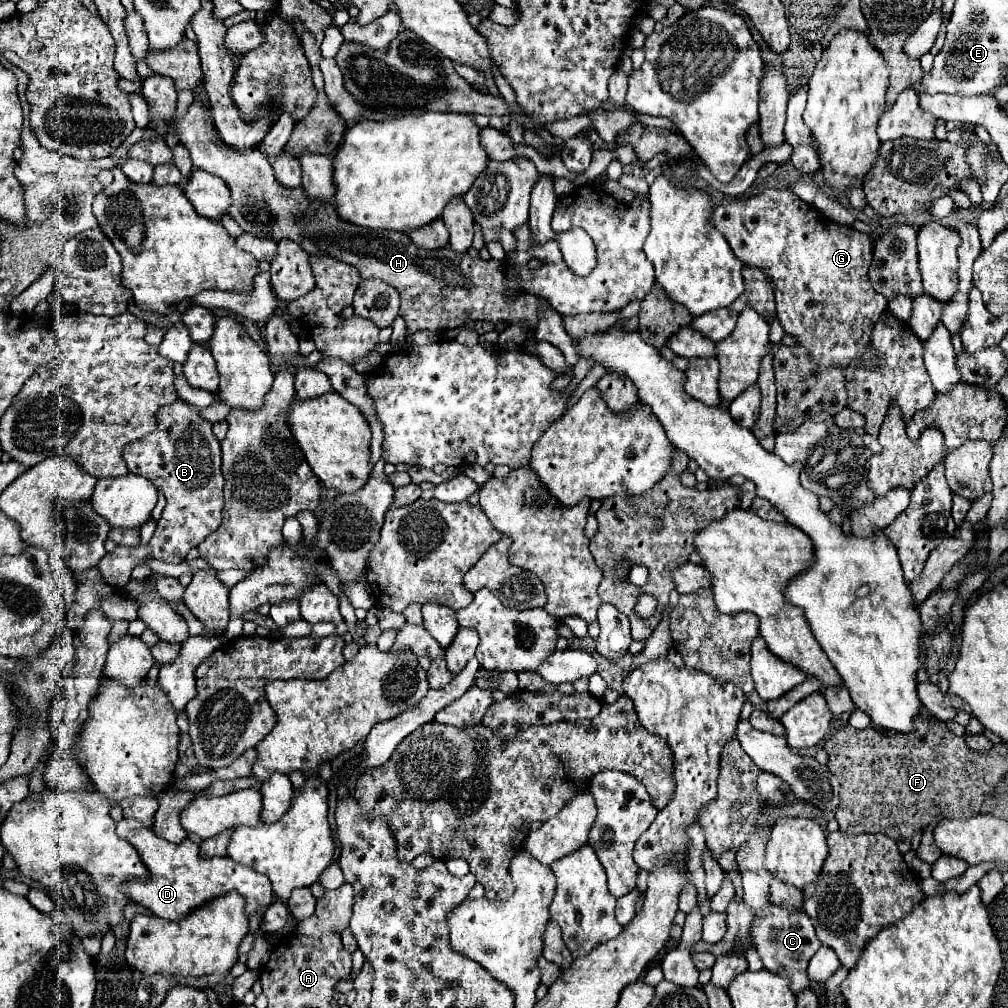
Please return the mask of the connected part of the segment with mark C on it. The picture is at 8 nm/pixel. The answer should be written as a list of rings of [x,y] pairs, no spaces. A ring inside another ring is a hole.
[[[771,906],[771,908],[767,908],[767,916],[763,916],[763,920],[753,920],[751,936],[753,936],[755,948],[761,956],[761,960],[769,972],[789,978],[791,990],[795,994],[809,988],[807,964],[809,964],[811,956],[817,952],[817,948],[821,946],[821,942],[817,940],[815,928],[805,912],[787,912],[779,906]]]

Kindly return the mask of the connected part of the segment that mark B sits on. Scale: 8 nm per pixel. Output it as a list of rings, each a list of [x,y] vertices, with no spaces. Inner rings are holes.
[[[175,400],[175,404],[159,410],[157,426],[155,426],[155,432],[151,432],[151,436],[135,444],[129,444],[123,450],[123,460],[131,474],[145,476],[167,498],[167,506],[163,508],[161,520],[157,520],[157,528],[149,542],[147,552],[161,562],[169,562],[169,564],[183,562],[187,552],[195,548],[199,542],[203,542],[221,524],[221,508],[225,502],[223,500],[223,474],[221,474],[221,448],[219,448],[219,440],[211,432],[211,422],[203,420],[199,416],[199,410],[193,404],[185,400]]]

